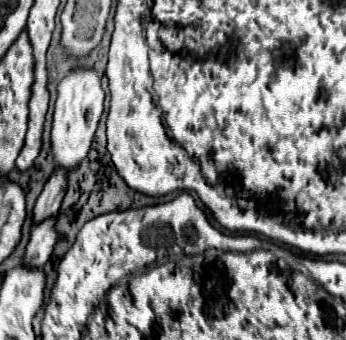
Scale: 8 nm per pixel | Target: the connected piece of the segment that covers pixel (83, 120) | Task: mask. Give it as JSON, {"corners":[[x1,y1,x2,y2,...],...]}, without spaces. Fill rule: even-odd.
{"corners":[[75,69,67,73,67,77,59,83,59,97,53,113,53,129,51,129,51,153,57,167,67,169,71,173,79,163,87,157,99,117,103,113,103,89,95,69]]}

